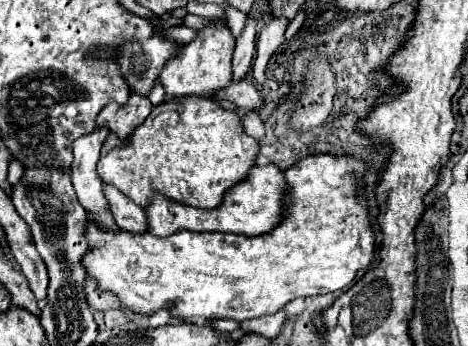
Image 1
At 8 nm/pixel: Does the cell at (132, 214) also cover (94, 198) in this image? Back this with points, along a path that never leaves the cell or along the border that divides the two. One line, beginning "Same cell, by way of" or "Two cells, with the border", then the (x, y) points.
Two cells, with the border (103, 184), (103, 192), (106, 196), (106, 201), (109, 203), (108, 211), (112, 214), (119, 228)

